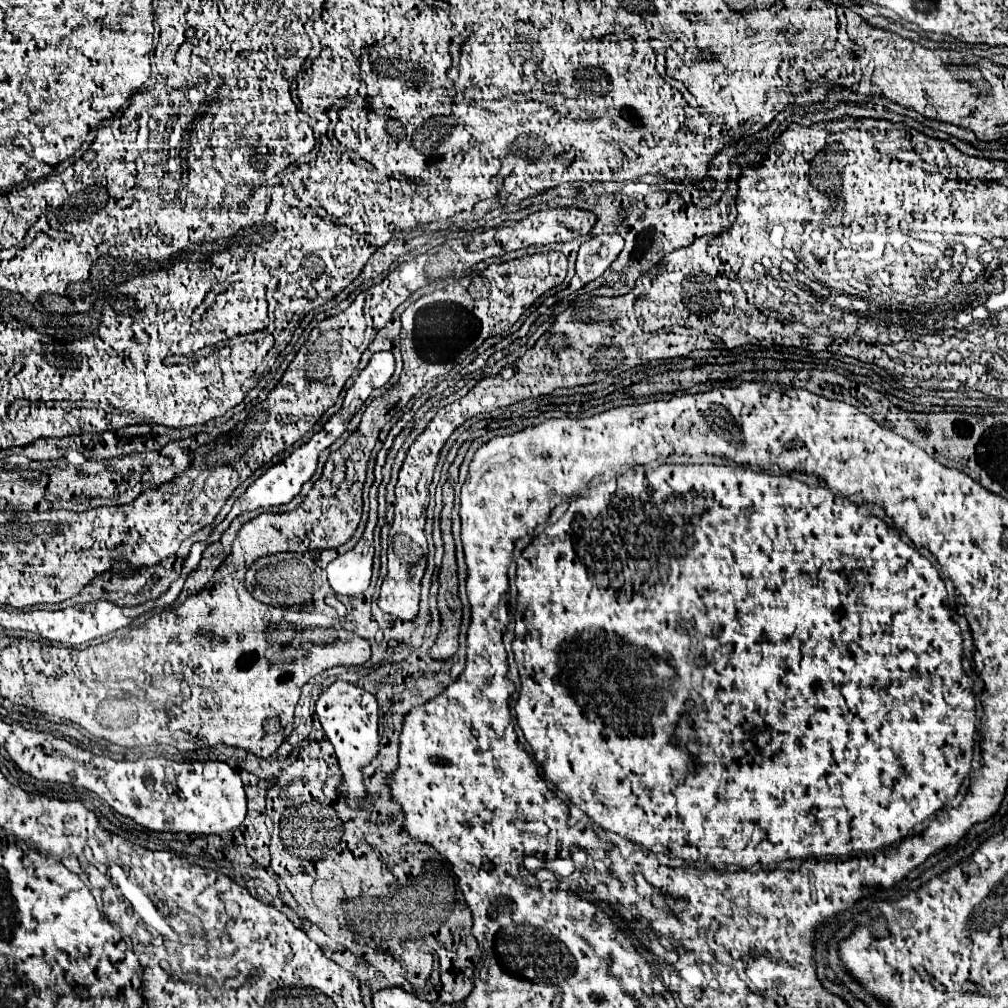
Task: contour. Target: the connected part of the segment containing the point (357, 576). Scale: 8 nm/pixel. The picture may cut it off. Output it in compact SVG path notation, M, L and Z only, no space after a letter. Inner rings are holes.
M370 511L366 531L356 543L356 547L344 555L338 555L334 561L328 563L326 567L328 583L336 595L360 595L368 589L374 555L372 543L374 527L376 527L376 511Z

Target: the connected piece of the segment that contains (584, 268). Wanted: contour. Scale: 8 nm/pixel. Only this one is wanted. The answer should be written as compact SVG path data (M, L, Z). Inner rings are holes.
M602 233L584 241L578 251L576 273L570 285L562 293L570 295L578 291L582 285L600 277L610 267L610 263L618 257L622 247L624 247L624 239L618 233Z

